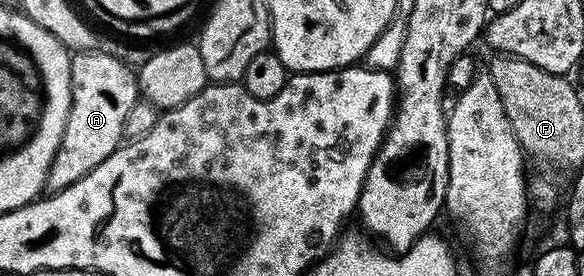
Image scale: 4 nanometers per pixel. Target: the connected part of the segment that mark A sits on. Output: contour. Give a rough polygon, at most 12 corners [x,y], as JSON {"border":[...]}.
{"border":[[107,51],[71,58],[71,109],[45,185],[122,146],[137,77]]}

